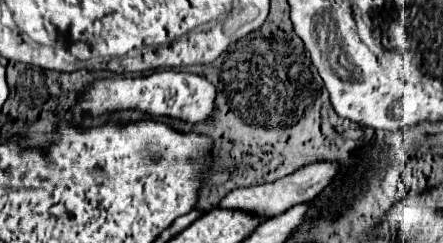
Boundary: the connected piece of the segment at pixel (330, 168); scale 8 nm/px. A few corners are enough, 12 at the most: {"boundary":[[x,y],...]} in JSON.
{"boundary":[[312,163],[266,185],[234,189],[220,207],[264,217],[312,201],[340,163]]}

